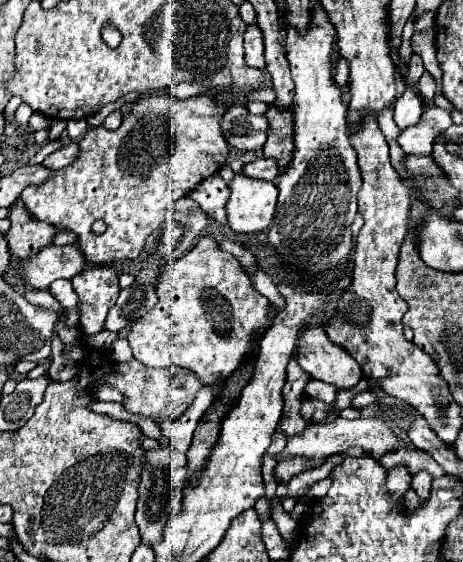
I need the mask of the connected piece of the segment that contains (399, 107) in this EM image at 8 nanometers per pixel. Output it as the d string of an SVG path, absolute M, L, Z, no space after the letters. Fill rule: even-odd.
M406 89L404 95L398 97L394 103L394 121L400 129L416 125L422 113L424 113L424 103L420 93L414 89Z

